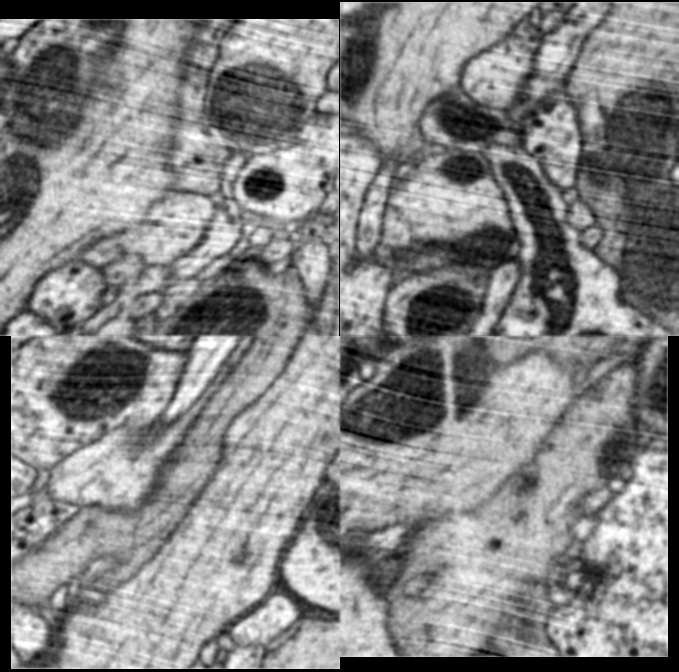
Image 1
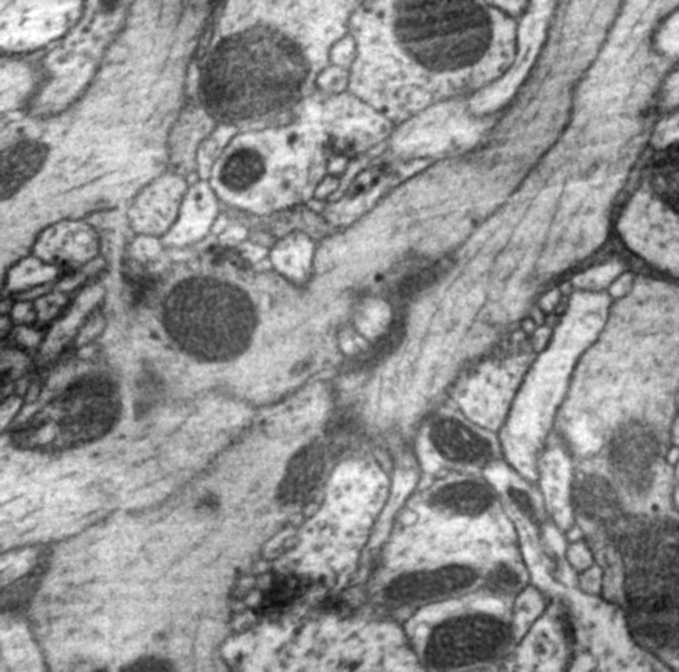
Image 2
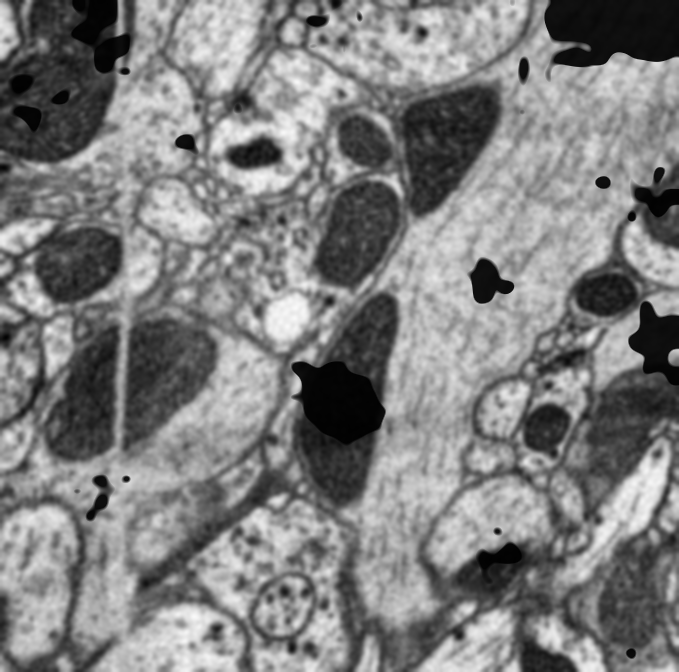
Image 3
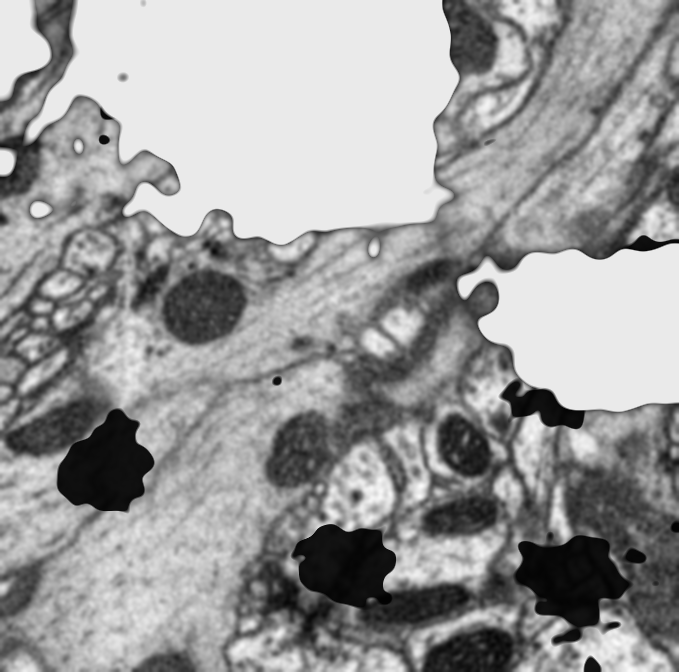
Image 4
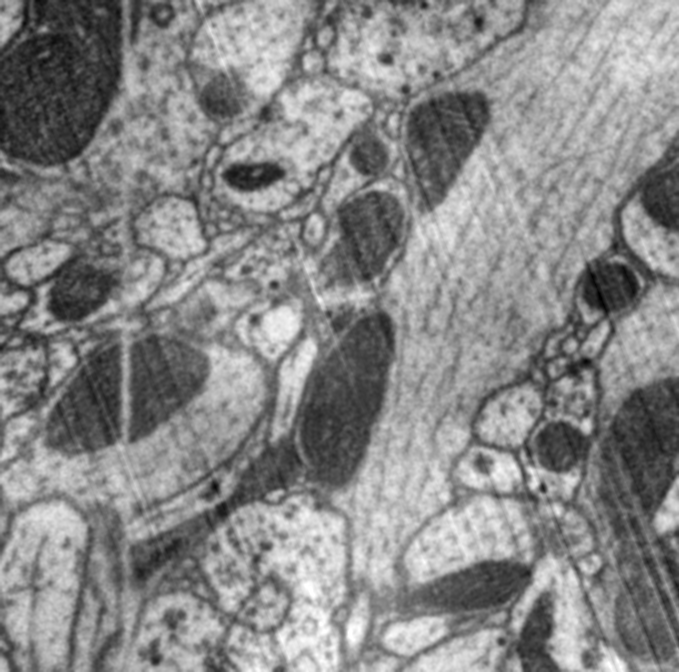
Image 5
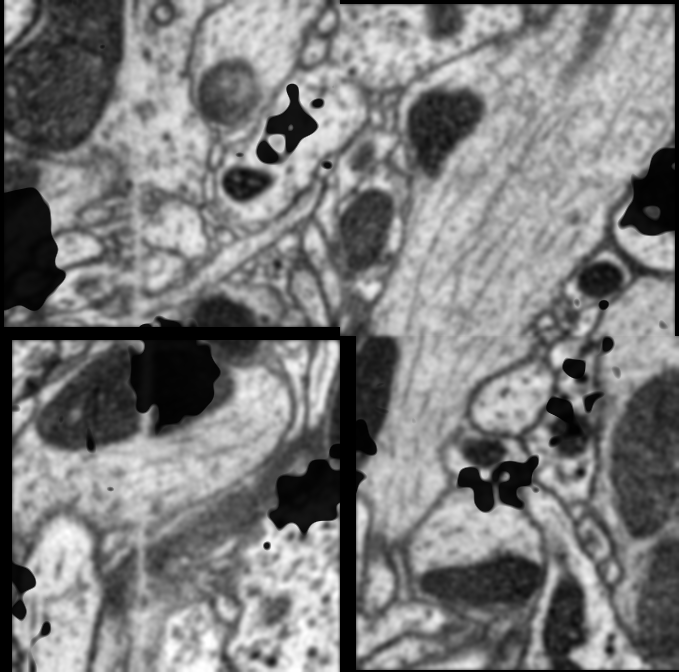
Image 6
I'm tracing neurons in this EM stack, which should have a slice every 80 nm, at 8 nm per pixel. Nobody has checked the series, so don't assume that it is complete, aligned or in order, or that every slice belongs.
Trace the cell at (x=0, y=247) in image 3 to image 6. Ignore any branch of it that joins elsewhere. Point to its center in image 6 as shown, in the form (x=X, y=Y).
(x=67, y=250)

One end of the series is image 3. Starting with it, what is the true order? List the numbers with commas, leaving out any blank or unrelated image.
3, 5, 6, 1, 2, 4

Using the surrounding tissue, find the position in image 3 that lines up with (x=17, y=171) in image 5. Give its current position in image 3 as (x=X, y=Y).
(x=17, y=161)

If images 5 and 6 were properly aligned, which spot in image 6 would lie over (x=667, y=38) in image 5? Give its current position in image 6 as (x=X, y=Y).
(x=667, y=54)

